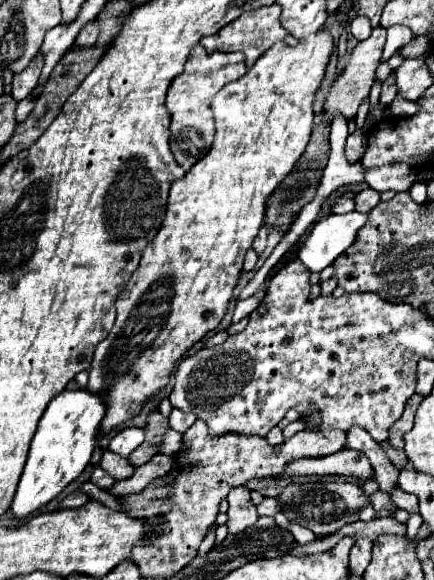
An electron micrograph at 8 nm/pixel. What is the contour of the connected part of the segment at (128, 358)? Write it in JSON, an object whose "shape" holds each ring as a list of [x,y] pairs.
{"shape":[[[320,29],[296,45],[284,41],[274,43],[240,79],[228,83],[210,105],[216,123],[216,135],[210,151],[182,179],[170,187],[170,199],[164,223],[152,243],[144,249],[142,261],[122,293],[116,299],[116,323],[110,335],[94,349],[88,389],[108,395],[106,415],[100,423],[102,431],[124,423],[138,415],[142,403],[154,397],[168,385],[174,363],[208,331],[216,329],[226,313],[232,289],[242,271],[244,253],[252,247],[254,237],[264,221],[268,195],[292,171],[298,157],[304,153],[312,123],[314,97],[324,79],[334,41],[328,29]]]}

